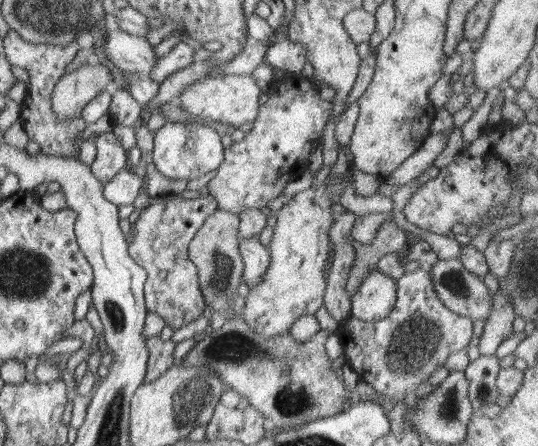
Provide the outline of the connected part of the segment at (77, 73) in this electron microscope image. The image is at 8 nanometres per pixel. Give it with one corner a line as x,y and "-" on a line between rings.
92,58
87,64
83,63
77,70
65,73
59,79
52,94
54,111
60,119
68,119
70,116
81,116
83,107
108,87
114,89
111,71
107,66

